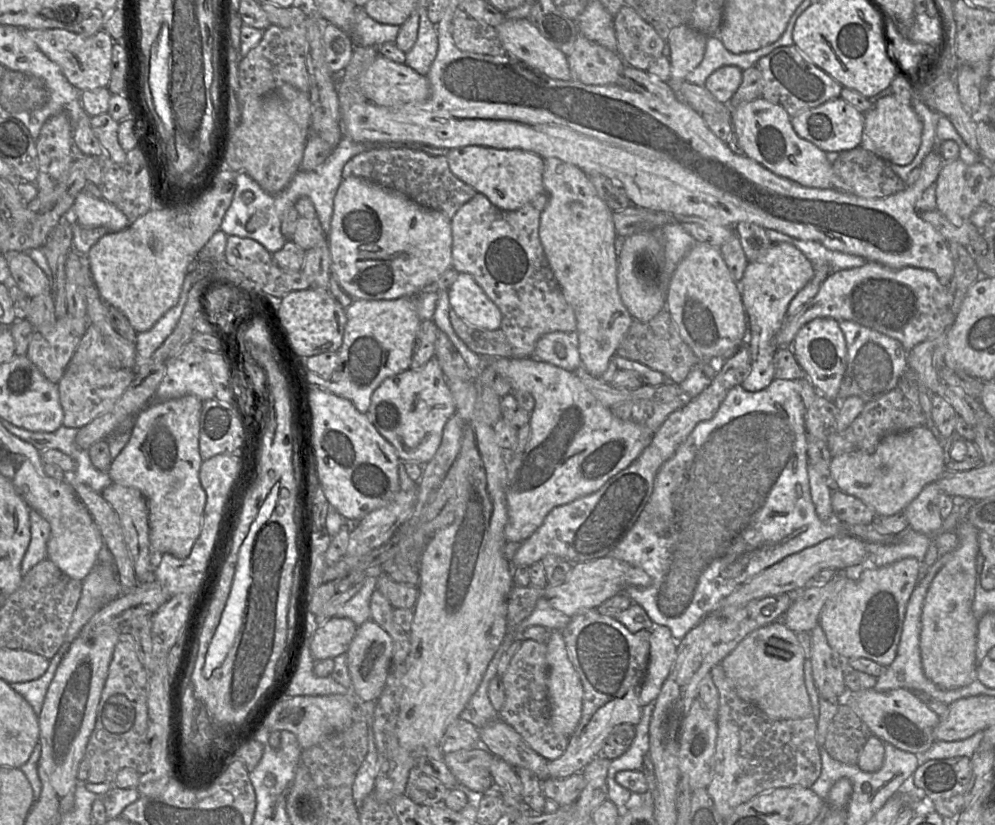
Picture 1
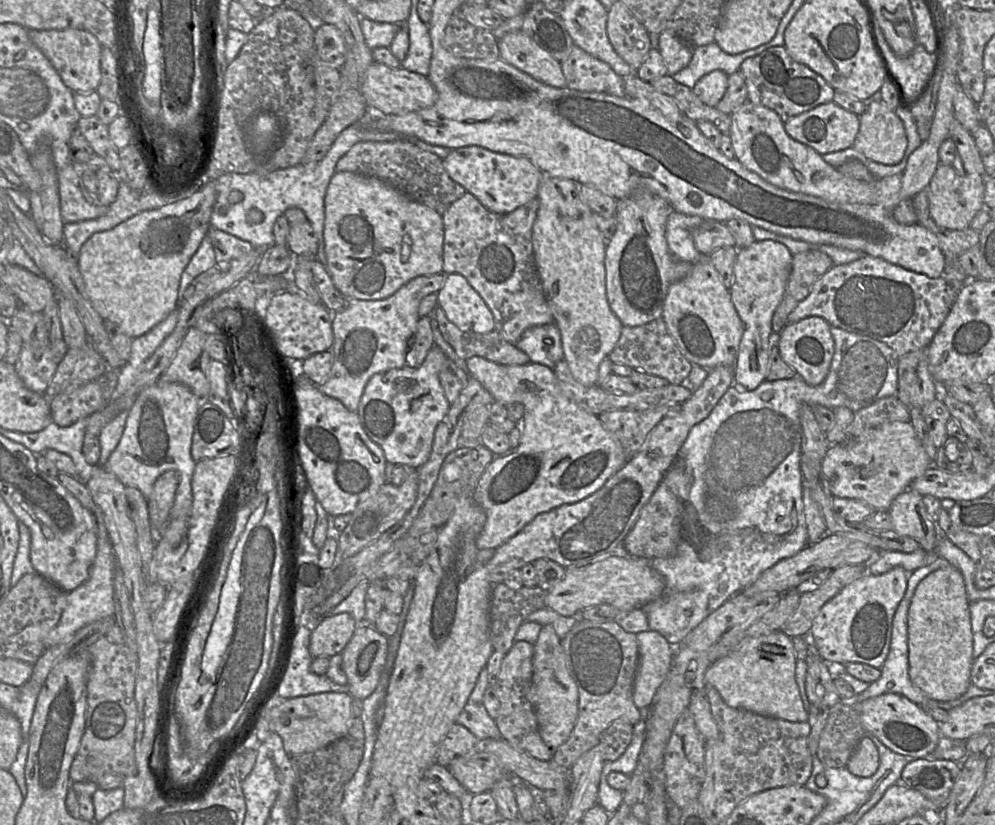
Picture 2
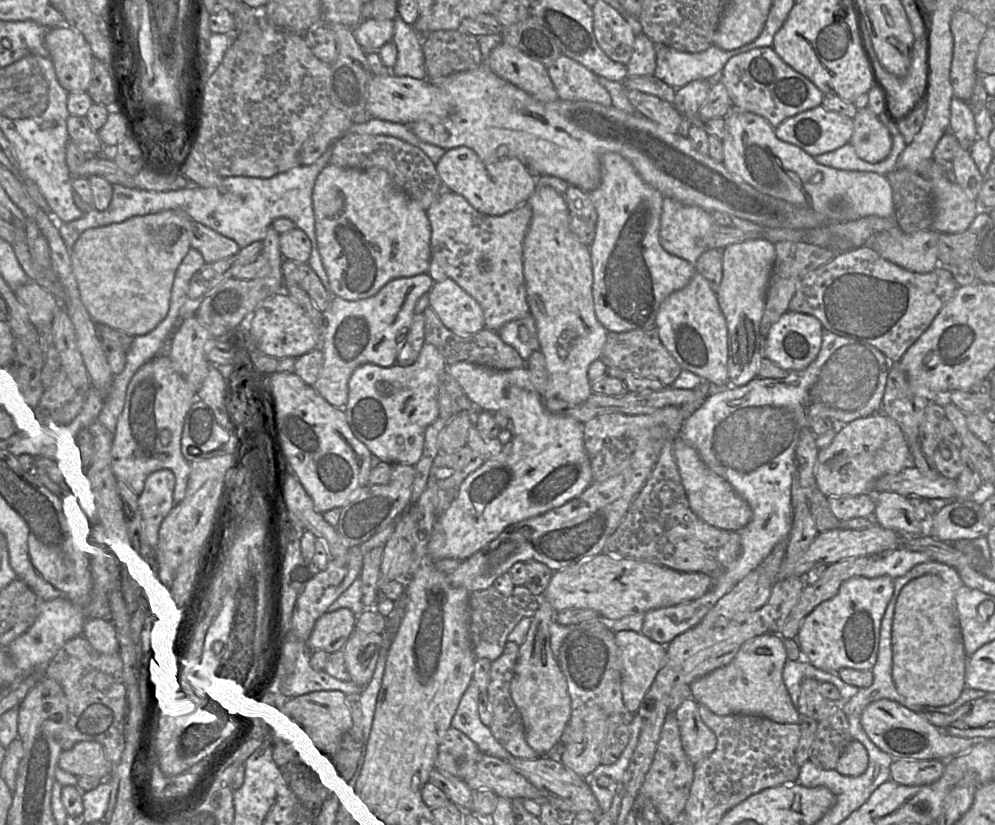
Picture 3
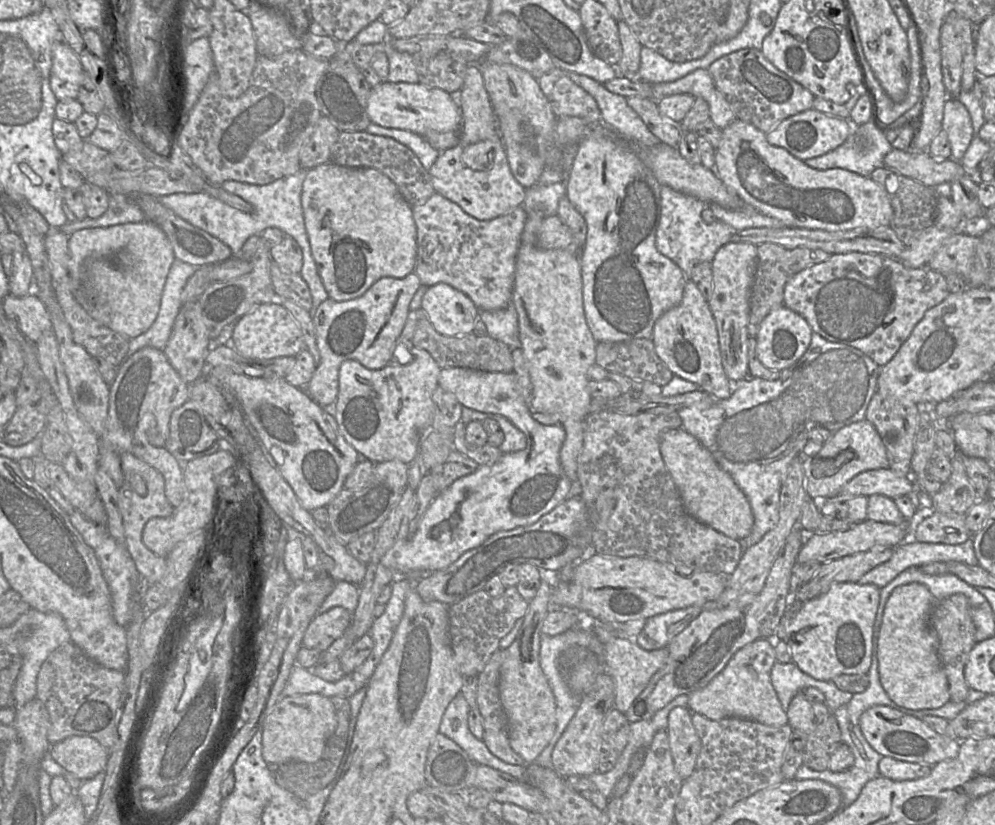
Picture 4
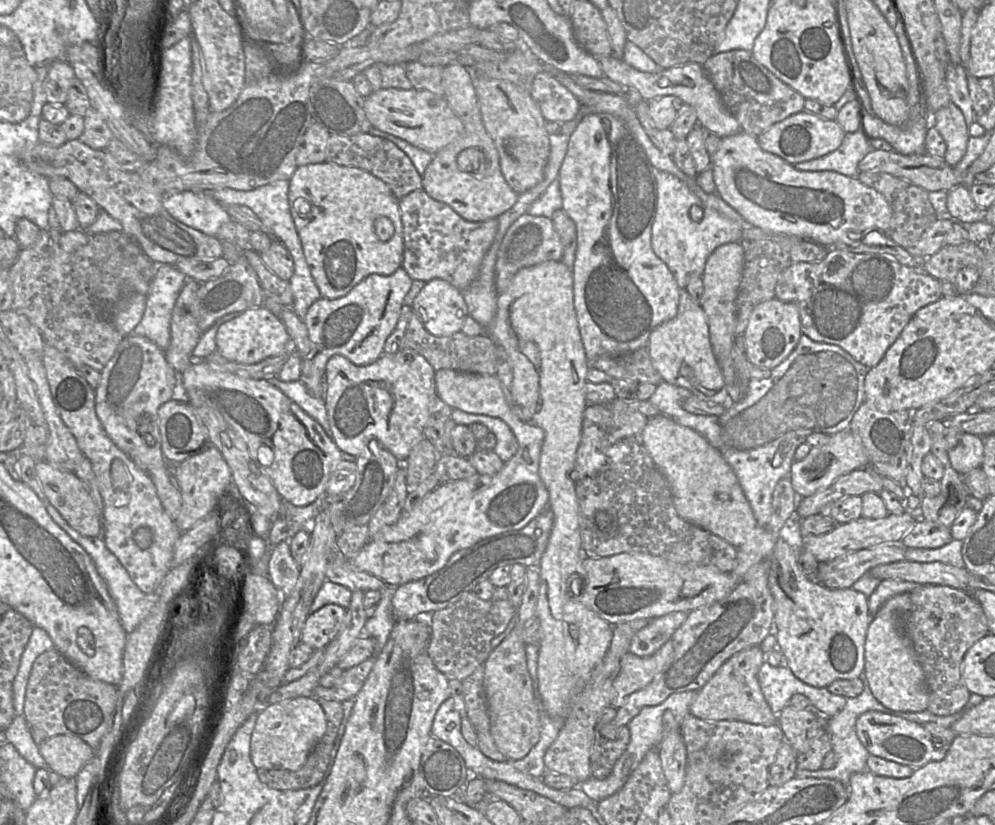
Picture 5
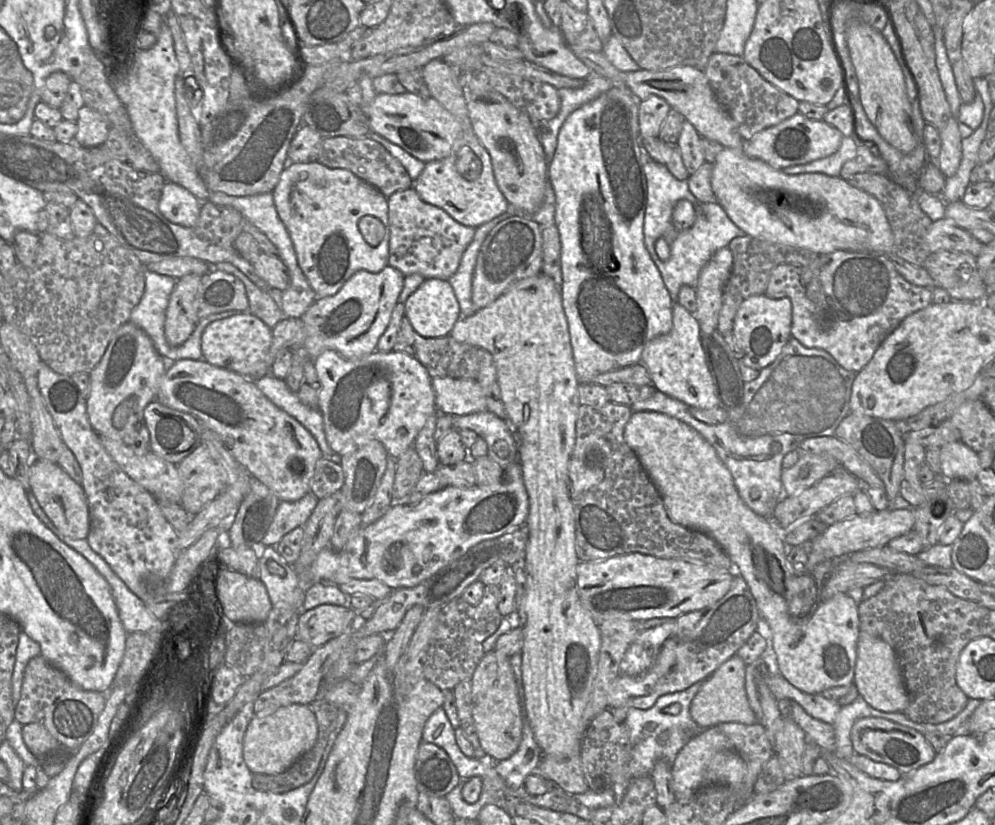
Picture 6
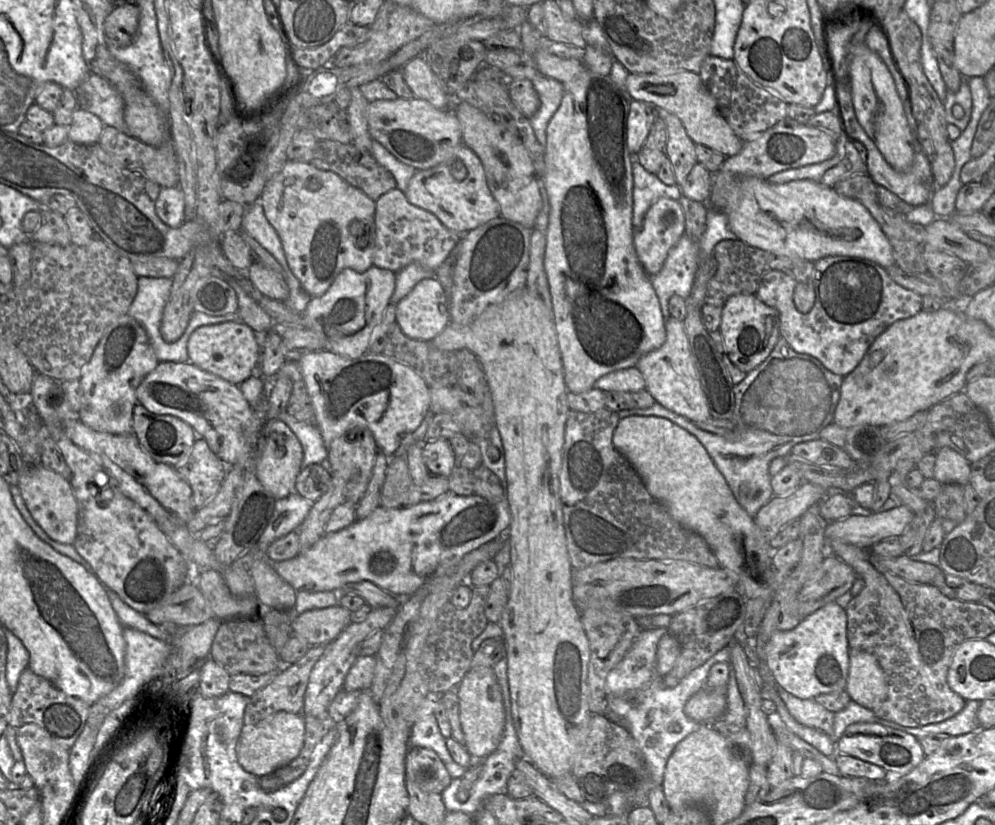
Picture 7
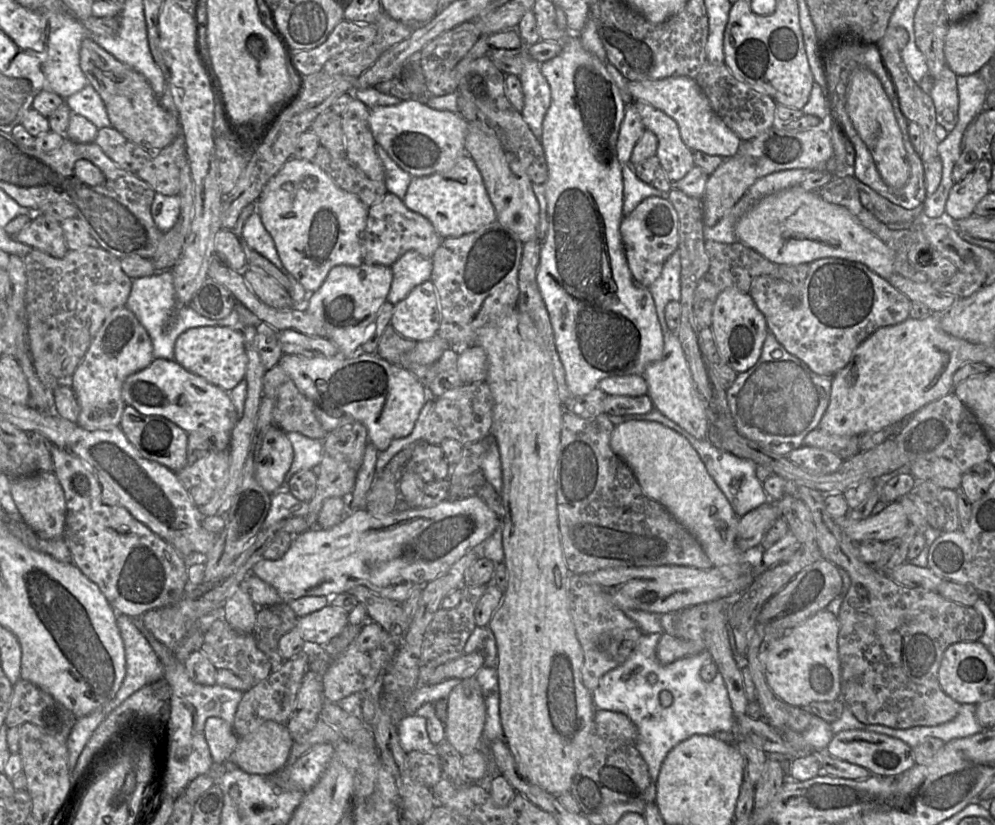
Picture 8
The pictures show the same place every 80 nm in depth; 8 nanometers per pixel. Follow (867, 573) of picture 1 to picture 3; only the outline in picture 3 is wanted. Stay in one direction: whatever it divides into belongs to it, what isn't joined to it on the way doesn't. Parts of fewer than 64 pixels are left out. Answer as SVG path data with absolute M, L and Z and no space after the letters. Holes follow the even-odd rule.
M889 576L877 578L854 577L842 583L837 594L819 604L803 620L796 641L802 657L815 668L835 672L842 668L871 670L877 659L879 649L881 621L894 594L895 579Z

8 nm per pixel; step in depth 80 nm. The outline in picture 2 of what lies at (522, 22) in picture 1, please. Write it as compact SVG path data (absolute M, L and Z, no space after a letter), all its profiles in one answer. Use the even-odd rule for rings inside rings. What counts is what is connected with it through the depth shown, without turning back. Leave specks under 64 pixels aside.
M521 29L498 40L499 58L529 74L534 79L556 88L566 85L561 62L542 49Z

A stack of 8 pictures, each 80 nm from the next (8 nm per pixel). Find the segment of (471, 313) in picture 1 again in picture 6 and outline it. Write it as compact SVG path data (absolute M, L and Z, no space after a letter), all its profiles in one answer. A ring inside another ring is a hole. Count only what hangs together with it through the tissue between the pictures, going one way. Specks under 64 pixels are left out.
M425 279L404 302L405 317L414 330L426 338L450 335L461 318L460 306L449 281Z

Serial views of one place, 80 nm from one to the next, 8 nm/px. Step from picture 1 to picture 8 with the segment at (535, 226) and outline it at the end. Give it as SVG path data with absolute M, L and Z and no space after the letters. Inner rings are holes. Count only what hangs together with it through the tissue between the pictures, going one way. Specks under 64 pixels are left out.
M392 193L368 208L367 224L359 236L364 263L388 267L411 250L431 259L443 240L428 219L409 210L403 200Z

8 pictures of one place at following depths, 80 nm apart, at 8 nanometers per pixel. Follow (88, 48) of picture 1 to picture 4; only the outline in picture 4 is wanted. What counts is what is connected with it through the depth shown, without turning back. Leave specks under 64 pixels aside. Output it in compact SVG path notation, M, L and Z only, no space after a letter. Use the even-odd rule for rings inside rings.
M57 42L52 53L50 86L57 100L76 99L85 71L78 54L66 43Z

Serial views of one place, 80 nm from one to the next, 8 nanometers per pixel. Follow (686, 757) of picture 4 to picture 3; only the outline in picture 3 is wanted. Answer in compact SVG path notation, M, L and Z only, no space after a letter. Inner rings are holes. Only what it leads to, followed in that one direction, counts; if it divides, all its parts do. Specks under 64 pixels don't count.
M692 698L686 699L674 712L683 749L694 765L710 754L717 744L715 734L700 717L698 705Z

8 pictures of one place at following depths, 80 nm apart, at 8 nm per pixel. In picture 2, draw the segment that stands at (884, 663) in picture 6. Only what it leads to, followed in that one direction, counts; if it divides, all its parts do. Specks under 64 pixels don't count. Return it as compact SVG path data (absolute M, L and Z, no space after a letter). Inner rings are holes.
M953 567L939 569L915 588L907 615L908 674L911 682L939 701L958 698L971 685L973 633L965 583Z

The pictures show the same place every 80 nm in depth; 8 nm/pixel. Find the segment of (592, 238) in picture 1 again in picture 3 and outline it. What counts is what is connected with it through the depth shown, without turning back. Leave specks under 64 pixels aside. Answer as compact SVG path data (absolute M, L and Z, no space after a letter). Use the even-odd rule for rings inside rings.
M541 187L534 191L528 202L532 216L523 244L523 273L530 315L538 332L538 351L545 357L547 386L541 396L543 400L559 399L578 405L592 394L588 370L594 361L600 360L609 333L595 314L590 245L582 243L571 231L571 215L563 194L551 187Z

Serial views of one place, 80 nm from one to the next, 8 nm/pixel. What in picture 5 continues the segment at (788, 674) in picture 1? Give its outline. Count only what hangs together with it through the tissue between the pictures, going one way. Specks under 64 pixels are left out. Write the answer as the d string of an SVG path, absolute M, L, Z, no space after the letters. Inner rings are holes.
M759 645L751 646L732 655L700 689L692 701L689 712L706 721L738 720L751 724L777 724L773 713L764 698L758 681L758 671L766 661L766 654Z

